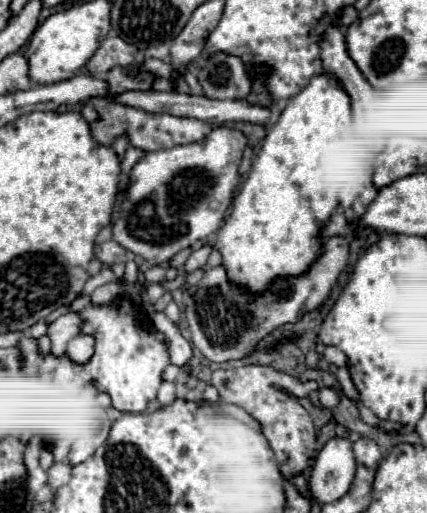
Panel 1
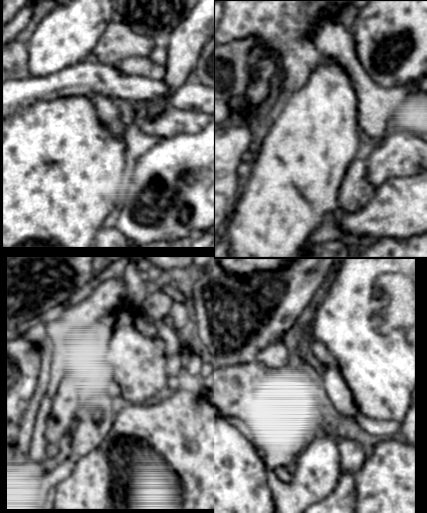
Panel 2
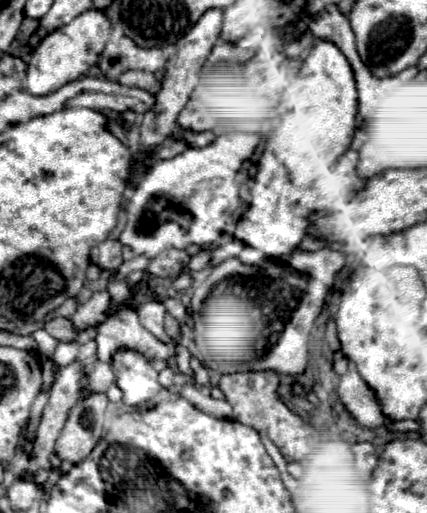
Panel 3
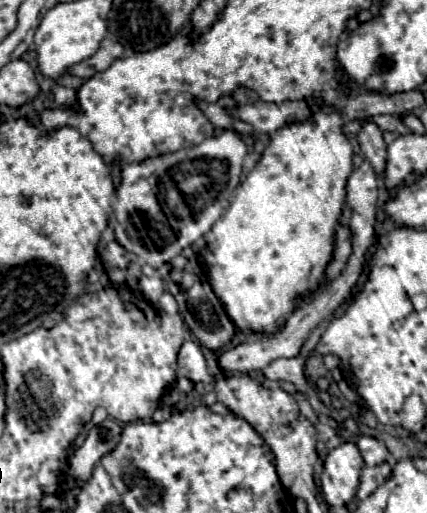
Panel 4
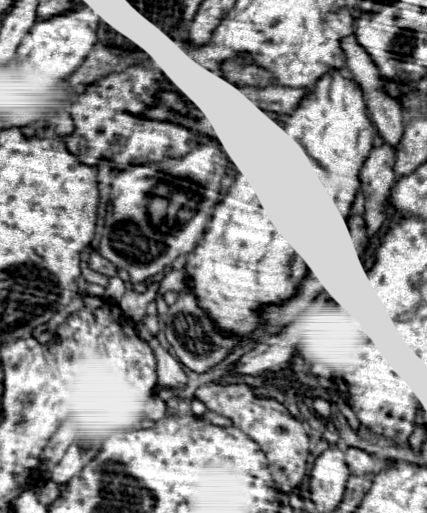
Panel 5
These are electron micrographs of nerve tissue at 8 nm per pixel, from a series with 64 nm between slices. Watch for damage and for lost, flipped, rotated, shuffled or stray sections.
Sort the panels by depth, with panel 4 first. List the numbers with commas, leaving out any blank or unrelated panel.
4, 5, 1, 2, 3

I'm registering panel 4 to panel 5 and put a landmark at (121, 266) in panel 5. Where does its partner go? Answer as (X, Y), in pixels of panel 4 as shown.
(136, 252)

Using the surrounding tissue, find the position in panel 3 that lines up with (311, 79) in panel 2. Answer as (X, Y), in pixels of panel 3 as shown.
(306, 74)

